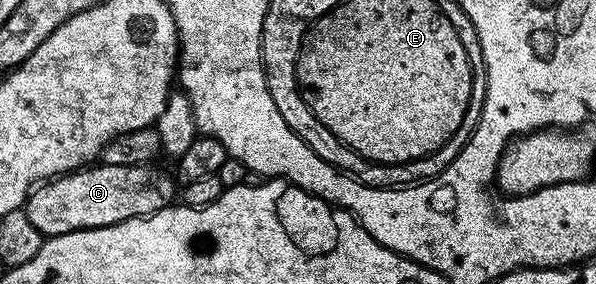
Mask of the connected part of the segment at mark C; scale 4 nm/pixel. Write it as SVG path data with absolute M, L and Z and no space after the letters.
M100 162L65 172L63 176L33 187L22 210L45 238L87 228L105 228L135 216L149 216L169 207L175 201L172 199L178 196L177 181L169 173L168 177L152 167L156 166L114 166Z

